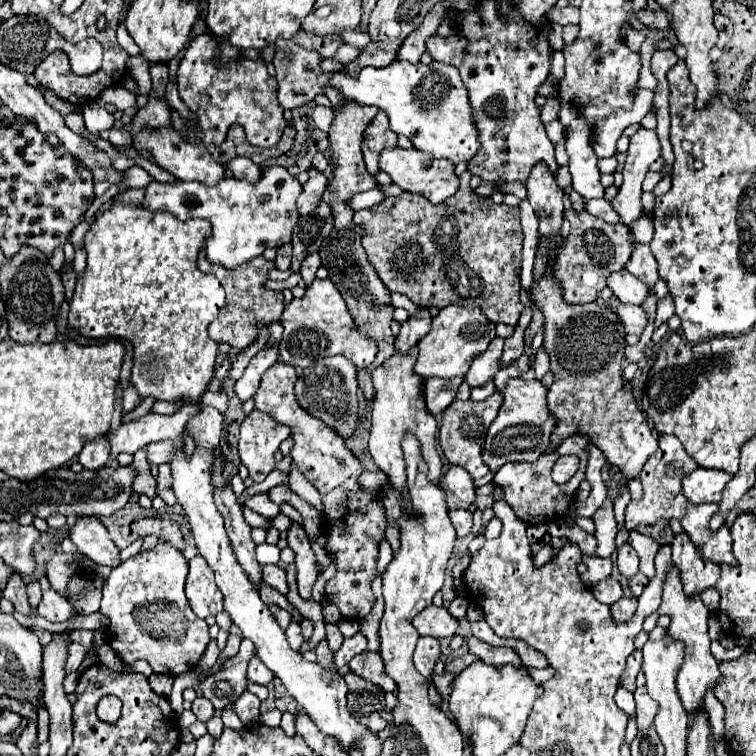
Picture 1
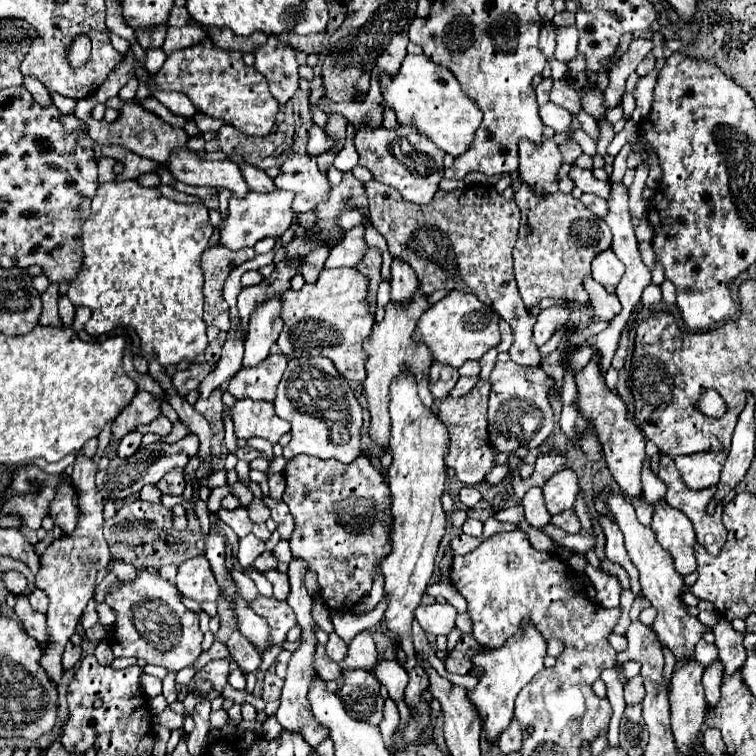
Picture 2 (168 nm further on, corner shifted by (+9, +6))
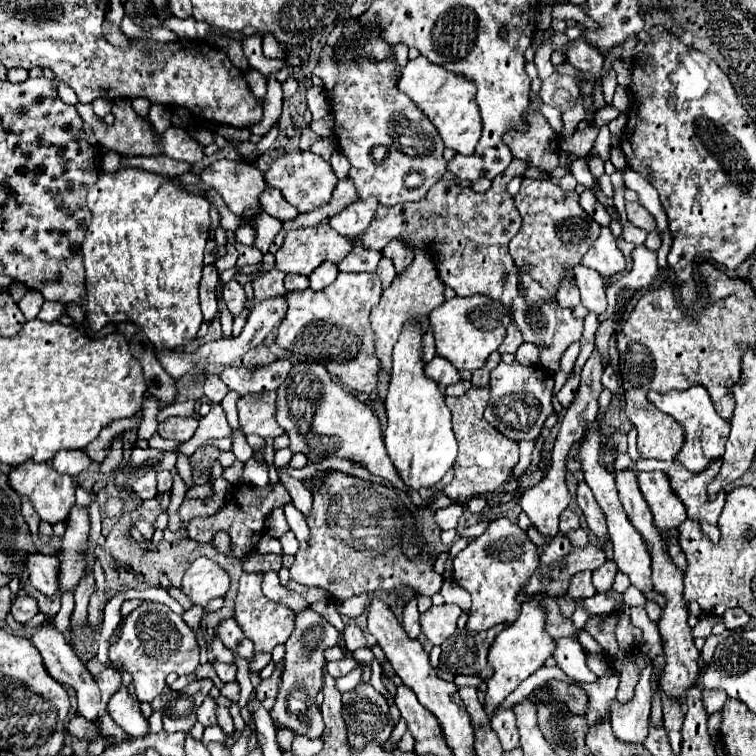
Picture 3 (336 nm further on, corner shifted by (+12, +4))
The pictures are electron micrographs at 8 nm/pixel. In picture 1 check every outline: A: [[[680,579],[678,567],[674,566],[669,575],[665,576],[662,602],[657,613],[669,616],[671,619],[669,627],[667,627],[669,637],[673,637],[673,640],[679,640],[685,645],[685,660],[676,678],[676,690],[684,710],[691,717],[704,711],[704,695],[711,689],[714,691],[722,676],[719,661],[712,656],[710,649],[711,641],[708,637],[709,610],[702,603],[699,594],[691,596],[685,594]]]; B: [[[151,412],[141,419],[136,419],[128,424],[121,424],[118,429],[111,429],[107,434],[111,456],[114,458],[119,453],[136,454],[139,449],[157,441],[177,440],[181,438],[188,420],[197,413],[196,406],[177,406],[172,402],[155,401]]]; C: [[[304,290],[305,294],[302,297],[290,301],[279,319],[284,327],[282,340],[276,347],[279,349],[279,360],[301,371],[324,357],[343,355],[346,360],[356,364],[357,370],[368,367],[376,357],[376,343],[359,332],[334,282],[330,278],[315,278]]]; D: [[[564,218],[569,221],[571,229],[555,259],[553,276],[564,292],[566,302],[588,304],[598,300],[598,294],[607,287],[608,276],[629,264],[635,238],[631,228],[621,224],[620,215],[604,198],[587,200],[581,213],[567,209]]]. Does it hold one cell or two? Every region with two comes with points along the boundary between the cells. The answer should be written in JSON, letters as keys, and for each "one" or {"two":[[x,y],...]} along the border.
{"A":"one","B":{"two":[[179,407],[166,415],[151,412]]},"C":"one","D":{"two":[[585,209],[593,216],[607,222],[620,222]]}}

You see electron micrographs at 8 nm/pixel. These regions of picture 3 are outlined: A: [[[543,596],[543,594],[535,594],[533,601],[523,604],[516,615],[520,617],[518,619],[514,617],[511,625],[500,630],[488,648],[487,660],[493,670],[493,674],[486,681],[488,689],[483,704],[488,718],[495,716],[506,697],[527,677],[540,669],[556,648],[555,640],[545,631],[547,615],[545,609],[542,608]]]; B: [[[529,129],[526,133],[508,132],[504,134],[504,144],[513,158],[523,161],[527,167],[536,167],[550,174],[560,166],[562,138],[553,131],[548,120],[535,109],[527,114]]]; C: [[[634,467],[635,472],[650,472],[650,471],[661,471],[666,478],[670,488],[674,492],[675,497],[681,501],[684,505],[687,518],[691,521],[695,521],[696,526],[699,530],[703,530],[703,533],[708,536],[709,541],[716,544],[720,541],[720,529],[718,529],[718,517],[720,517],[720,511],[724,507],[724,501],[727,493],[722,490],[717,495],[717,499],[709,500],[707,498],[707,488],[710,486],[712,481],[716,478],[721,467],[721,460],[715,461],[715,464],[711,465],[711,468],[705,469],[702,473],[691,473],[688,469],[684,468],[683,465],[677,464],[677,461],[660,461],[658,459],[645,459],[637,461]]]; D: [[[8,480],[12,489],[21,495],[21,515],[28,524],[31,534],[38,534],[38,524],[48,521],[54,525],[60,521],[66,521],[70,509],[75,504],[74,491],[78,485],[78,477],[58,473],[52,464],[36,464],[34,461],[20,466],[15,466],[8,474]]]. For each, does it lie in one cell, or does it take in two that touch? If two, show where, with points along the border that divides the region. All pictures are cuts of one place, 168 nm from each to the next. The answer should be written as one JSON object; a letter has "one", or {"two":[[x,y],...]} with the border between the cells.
{"A":"one","B":"one","C":"one","D":{"two":[[21,496],[24,495],[31,502],[33,510],[41,519]]}}

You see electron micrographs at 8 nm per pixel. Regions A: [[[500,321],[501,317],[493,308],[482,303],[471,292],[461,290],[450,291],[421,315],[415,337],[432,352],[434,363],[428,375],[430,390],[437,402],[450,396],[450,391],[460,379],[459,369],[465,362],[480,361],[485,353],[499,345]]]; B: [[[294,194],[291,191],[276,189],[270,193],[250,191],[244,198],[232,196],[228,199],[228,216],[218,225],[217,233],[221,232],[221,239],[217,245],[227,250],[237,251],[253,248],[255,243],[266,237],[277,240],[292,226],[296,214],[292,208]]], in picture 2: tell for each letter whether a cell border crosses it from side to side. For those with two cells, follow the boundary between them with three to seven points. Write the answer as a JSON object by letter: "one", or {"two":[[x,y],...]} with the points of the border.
{"A":{"two":[[434,362],[447,363],[458,370]]},"B":"one"}

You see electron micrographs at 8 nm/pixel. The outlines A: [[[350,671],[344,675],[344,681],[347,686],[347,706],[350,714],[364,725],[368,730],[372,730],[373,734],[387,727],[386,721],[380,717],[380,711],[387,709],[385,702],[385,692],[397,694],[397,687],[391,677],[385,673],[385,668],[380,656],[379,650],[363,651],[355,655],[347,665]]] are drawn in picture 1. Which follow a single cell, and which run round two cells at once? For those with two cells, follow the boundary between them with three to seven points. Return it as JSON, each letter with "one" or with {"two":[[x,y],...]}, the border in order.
{"A":{"two":[[350,671],[357,676],[362,676],[369,682],[373,682],[384,692]]}}

